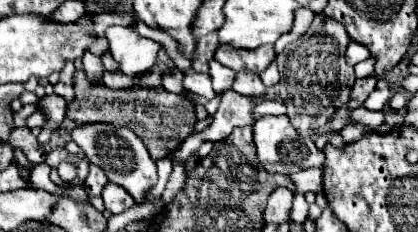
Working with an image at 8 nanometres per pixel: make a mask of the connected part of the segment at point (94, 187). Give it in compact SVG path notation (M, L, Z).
M89 165L89 175L87 175L87 179L85 179L87 191L97 197L97 195L101 195L101 191L103 191L103 187L105 187L107 183L109 183L109 181L107 181L103 169L101 169L101 167L95 167L95 165Z

